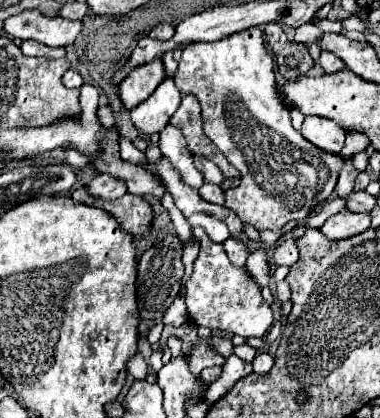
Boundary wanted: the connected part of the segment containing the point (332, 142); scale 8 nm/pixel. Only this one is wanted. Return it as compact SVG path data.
M305 116L303 126L301 126L301 134L317 148L339 154L347 132L333 120L325 120L321 116Z

